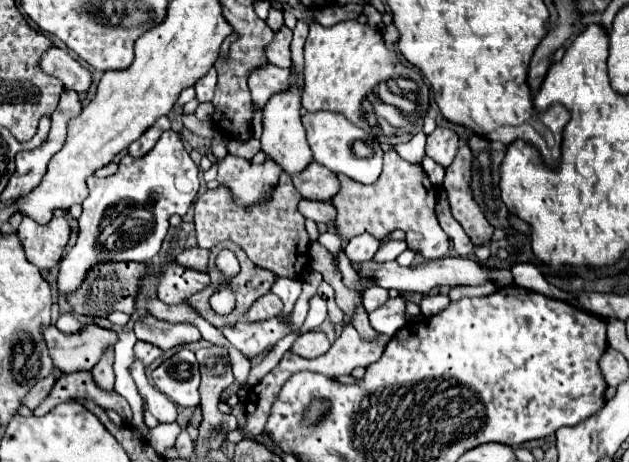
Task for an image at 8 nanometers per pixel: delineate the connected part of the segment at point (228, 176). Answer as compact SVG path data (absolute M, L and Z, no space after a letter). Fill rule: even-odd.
M227 155L213 159L213 163L217 163L217 183L229 189L231 199L239 207L265 205L281 175L281 167L273 159L253 165L249 159Z

